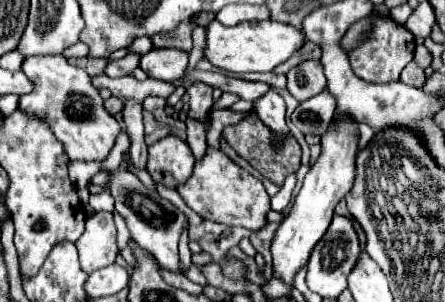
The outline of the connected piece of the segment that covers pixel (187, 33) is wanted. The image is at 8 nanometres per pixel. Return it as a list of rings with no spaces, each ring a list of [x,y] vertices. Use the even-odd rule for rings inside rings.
[[[187,19],[187,21],[181,21],[171,33],[161,33],[161,35],[155,35],[151,37],[153,45],[155,47],[177,47],[185,53],[191,51],[193,47],[193,41],[191,41],[191,31],[193,31],[193,21]]]

